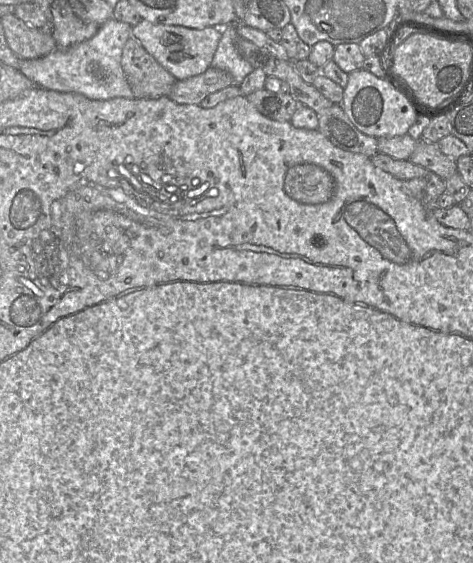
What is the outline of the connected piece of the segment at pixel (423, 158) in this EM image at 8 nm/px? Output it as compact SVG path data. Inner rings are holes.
M423 139L416 142L416 148L411 154L409 161L428 169L443 180L457 173L456 161L444 155L436 143Z

